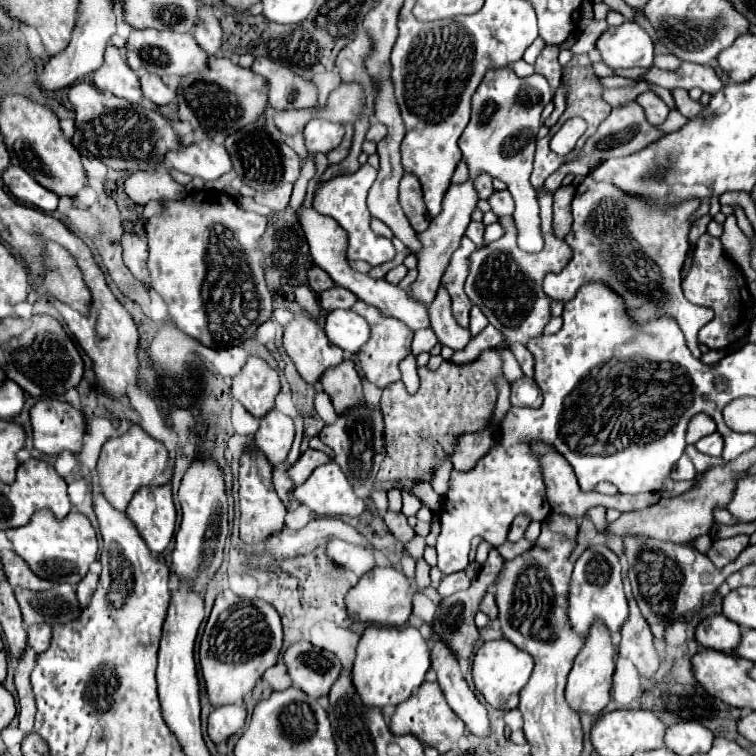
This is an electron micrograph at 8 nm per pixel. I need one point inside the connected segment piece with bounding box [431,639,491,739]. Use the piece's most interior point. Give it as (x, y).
(461, 699)

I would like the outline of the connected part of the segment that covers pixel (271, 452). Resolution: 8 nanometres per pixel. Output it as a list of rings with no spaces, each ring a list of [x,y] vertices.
[[[271,409],[255,433],[255,445],[265,453],[269,463],[275,467],[285,461],[295,437],[293,419],[277,409]]]

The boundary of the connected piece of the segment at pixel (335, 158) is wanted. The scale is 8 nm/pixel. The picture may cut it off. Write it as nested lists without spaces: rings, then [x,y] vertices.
[[[347,125],[347,133],[345,133],[343,143],[341,143],[337,149],[333,149],[333,151],[329,151],[329,153],[327,153],[329,163],[339,163],[339,161],[343,161],[343,159],[347,157],[349,147],[351,147],[351,137],[353,137],[353,125]]]

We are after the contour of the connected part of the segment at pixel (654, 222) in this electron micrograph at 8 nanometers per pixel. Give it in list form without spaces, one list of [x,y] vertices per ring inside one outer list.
[[[589,175],[577,185],[577,193],[573,199],[573,227],[567,233],[567,245],[573,249],[573,259],[567,263],[567,267],[563,267],[559,273],[547,273],[545,281],[543,281],[543,291],[551,301],[559,301],[559,303],[567,303],[575,297],[575,293],[579,291],[581,285],[585,283],[603,283],[607,285],[613,293],[617,293],[623,299],[625,305],[625,313],[639,325],[649,323],[651,319],[659,319],[659,317],[671,317],[677,321],[677,325],[681,327],[685,339],[687,339],[687,347],[691,349],[691,353],[695,357],[701,357],[699,351],[699,341],[697,341],[697,333],[703,325],[707,325],[713,319],[713,311],[707,307],[699,307],[693,305],[691,301],[685,299],[683,291],[681,291],[681,267],[683,261],[687,257],[687,233],[689,233],[689,217],[697,211],[699,207],[699,199],[685,199],[679,203],[667,203],[659,205],[653,203],[647,197],[641,195],[629,195],[623,189],[615,187],[613,183],[605,183],[605,181],[593,181]]]

